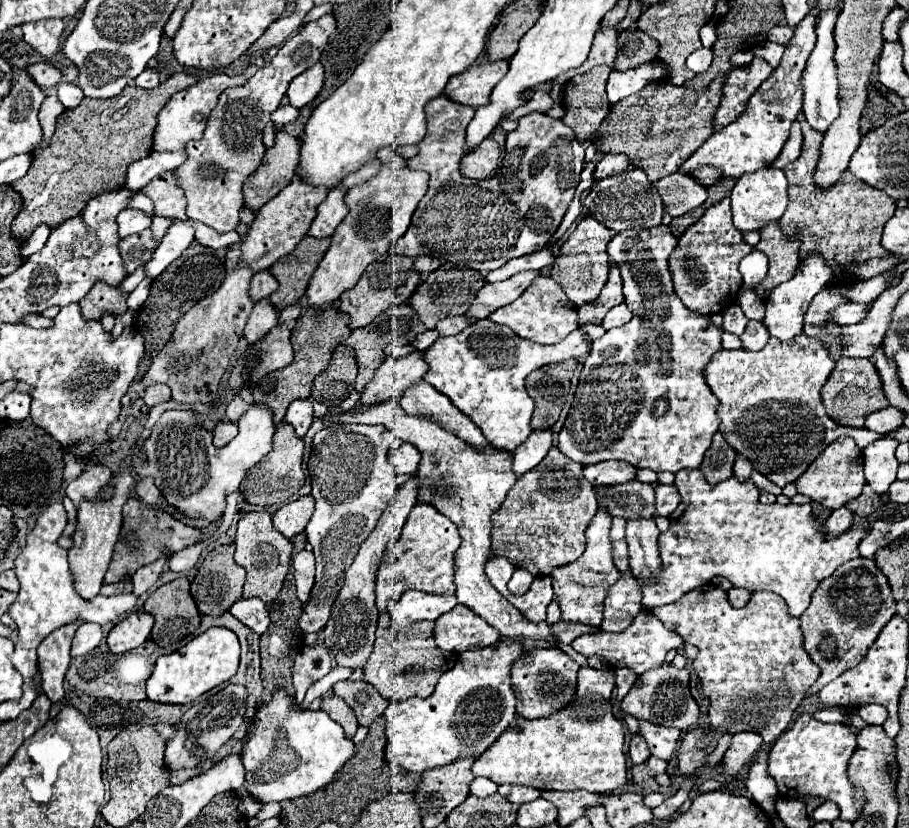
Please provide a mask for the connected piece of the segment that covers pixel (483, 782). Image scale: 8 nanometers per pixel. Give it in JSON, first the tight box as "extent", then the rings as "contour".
{"extent":[470,778,498,798],"contour":[[[474,778],[470,784],[470,794],[478,798],[486,798],[498,790],[498,784],[486,780],[486,778]]]}

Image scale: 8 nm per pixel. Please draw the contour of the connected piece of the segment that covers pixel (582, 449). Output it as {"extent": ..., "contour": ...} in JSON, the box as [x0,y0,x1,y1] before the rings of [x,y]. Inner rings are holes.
{"extent":[558,226,722,474],"contour":[[[668,226],[622,232],[608,246],[610,258],[620,266],[626,306],[634,318],[620,330],[608,330],[598,338],[584,360],[570,414],[558,434],[560,452],[582,466],[602,460],[624,460],[634,468],[668,470],[672,474],[682,468],[700,468],[704,452],[710,448],[712,436],[718,430],[718,400],[706,386],[702,370],[710,362],[710,356],[722,348],[722,330],[710,324],[710,316],[686,308],[676,296],[668,272],[668,258],[676,246],[678,238],[670,234]]]}

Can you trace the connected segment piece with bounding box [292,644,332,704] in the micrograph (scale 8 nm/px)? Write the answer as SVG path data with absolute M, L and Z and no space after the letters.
M316 644L310 648L304 648L298 658L294 660L292 668L292 684L296 690L296 702L302 704L306 690L320 678L324 678L330 672L330 652L326 646Z

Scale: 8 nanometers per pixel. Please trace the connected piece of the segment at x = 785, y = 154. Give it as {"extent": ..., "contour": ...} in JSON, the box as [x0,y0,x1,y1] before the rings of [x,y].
{"extent":[772,122,802,168],"contour":[[[794,122],[792,128],[790,128],[790,138],[786,140],[782,152],[778,154],[778,158],[772,162],[774,168],[784,168],[786,164],[794,162],[800,154],[800,148],[802,148],[802,132],[800,132],[800,124]]]}

